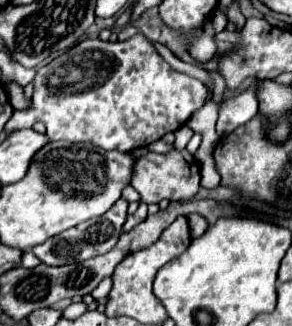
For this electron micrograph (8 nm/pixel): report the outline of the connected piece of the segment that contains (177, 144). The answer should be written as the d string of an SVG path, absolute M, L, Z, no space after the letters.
M187 125L180 127L177 131L175 131L174 148L178 150L186 148L187 143L193 134L194 132Z

